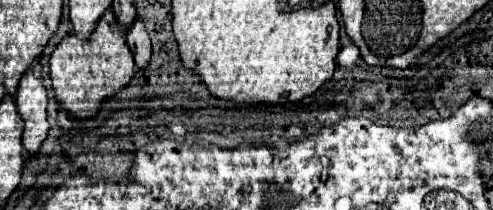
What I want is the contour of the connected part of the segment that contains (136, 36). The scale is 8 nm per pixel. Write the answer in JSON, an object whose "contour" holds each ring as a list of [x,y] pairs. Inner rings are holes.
{"contour":[[[135,20],[135,26],[131,26],[125,40],[127,40],[129,50],[133,52],[135,66],[139,70],[145,70],[149,66],[149,58],[151,58],[151,40],[149,40],[149,34],[141,20]]]}

